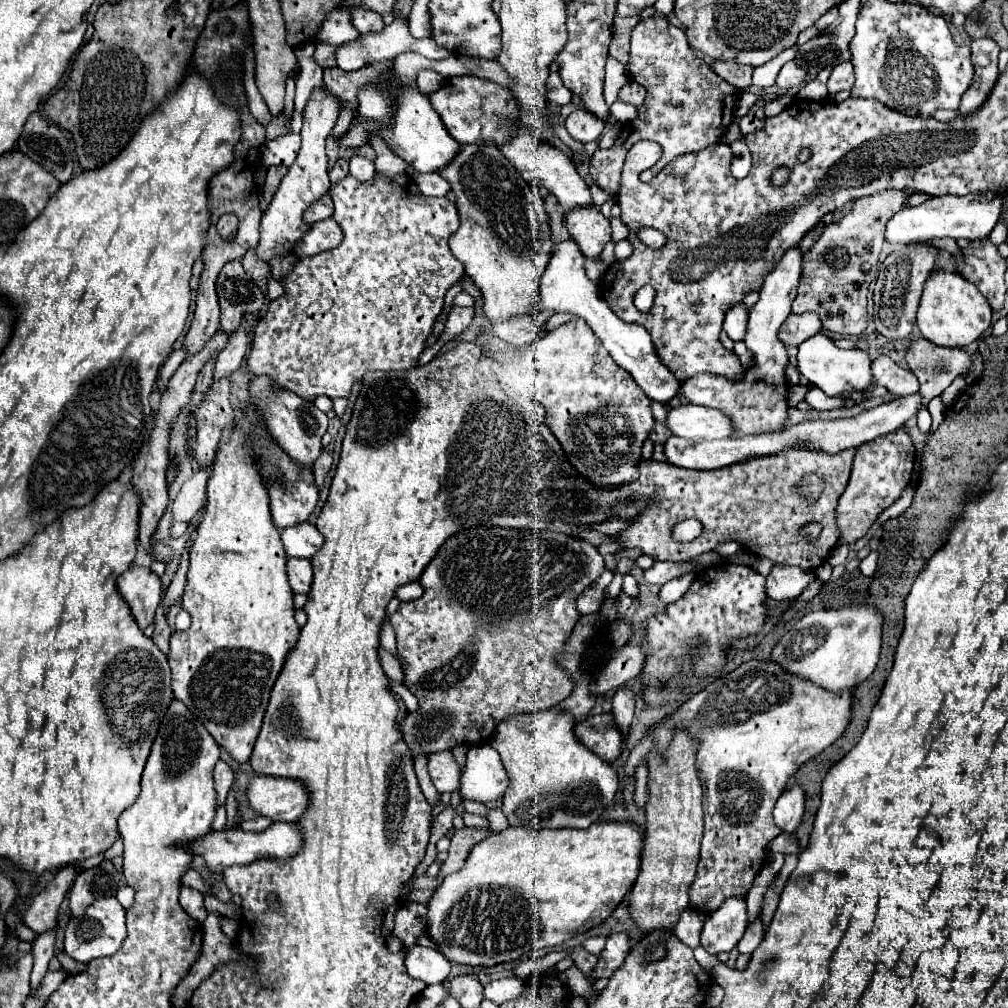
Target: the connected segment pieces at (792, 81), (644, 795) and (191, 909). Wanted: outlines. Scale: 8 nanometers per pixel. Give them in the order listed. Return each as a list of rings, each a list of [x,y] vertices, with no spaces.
[[[786,62],[786,64],[782,66],[782,70],[780,70],[778,78],[776,78],[776,84],[778,84],[778,88],[788,90],[788,88],[794,88],[794,86],[804,84],[806,76],[808,76],[808,74],[806,74],[806,70],[798,68],[794,62]]]
[[[646,760],[636,768],[636,804],[640,808],[646,806],[648,800],[648,768],[646,768]]]
[[[182,886],[180,888],[180,906],[196,920],[196,922],[204,922],[208,912],[204,908],[204,896],[194,890],[194,888],[188,888],[188,886]]]

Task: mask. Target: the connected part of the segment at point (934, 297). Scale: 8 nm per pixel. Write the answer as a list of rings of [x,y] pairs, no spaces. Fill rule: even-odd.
[[[934,272],[926,280],[920,306],[918,306],[918,328],[922,336],[936,346],[968,346],[976,342],[992,324],[992,308],[988,300],[960,274],[954,272]]]

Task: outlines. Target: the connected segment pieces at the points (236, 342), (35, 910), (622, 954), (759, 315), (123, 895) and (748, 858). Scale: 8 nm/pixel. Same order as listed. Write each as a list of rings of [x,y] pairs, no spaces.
[[[260,314],[246,316],[246,320],[242,320],[240,328],[236,328],[234,334],[230,334],[230,344],[226,344],[226,348],[218,356],[214,378],[232,376],[240,368],[240,364],[244,362],[246,350],[248,350],[248,334],[252,332],[258,318],[260,318]]]
[[[68,866],[68,868],[60,870],[58,876],[30,900],[28,910],[24,914],[24,924],[30,930],[34,930],[36,934],[42,934],[42,932],[54,928],[54,924],[58,922],[56,916],[58,916],[60,904],[64,900],[64,894],[68,892],[70,884],[74,882],[74,878],[76,878],[76,868]]]
[[[610,934],[606,940],[606,948],[598,956],[598,968],[594,968],[594,978],[610,978],[614,970],[624,962],[630,952],[628,934]]]
[[[794,246],[764,276],[760,298],[750,308],[748,330],[746,330],[746,340],[744,340],[746,346],[754,352],[754,366],[746,370],[738,382],[730,382],[722,376],[700,374],[682,384],[680,394],[690,404],[716,408],[728,414],[728,418],[734,424],[732,438],[742,438],[742,436],[752,436],[752,434],[762,434],[762,432],[780,432],[786,426],[788,384],[786,384],[784,368],[788,364],[788,356],[786,356],[786,346],[778,340],[778,328],[790,314],[790,306],[796,296],[800,272],[802,272],[802,250],[800,246]]]
[[[130,886],[120,888],[118,894],[116,894],[116,898],[118,898],[118,902],[128,910],[128,908],[132,906],[132,902],[134,902],[134,888],[130,888]]]
[[[750,660],[714,678],[702,692],[694,694],[686,700],[674,714],[666,716],[660,726],[656,726],[656,746],[668,748],[672,736],[672,724],[686,724],[692,736],[698,736],[698,756],[696,770],[700,778],[708,778],[708,798],[706,798],[706,818],[704,818],[704,834],[700,848],[698,874],[690,888],[690,906],[700,910],[702,914],[716,912],[726,898],[740,896],[744,898],[754,878],[762,872],[768,844],[782,832],[774,820],[772,810],[786,788],[790,776],[810,758],[818,756],[832,742],[836,742],[852,716],[852,700],[854,692],[826,692],[818,688],[818,684],[806,684],[806,680],[794,680],[790,672],[778,668],[774,660]]]

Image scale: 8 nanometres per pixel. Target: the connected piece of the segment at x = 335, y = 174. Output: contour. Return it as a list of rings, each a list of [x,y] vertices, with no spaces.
[[[340,158],[340,160],[330,168],[330,178],[332,178],[332,182],[340,182],[342,178],[346,178],[346,174],[348,174],[348,160]]]

